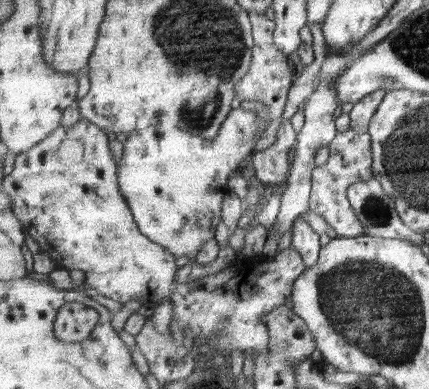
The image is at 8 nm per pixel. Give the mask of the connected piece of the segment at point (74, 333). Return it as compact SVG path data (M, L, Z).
M79 302L65 304L58 311L55 336L69 344L79 344L91 336L99 320L98 309Z

